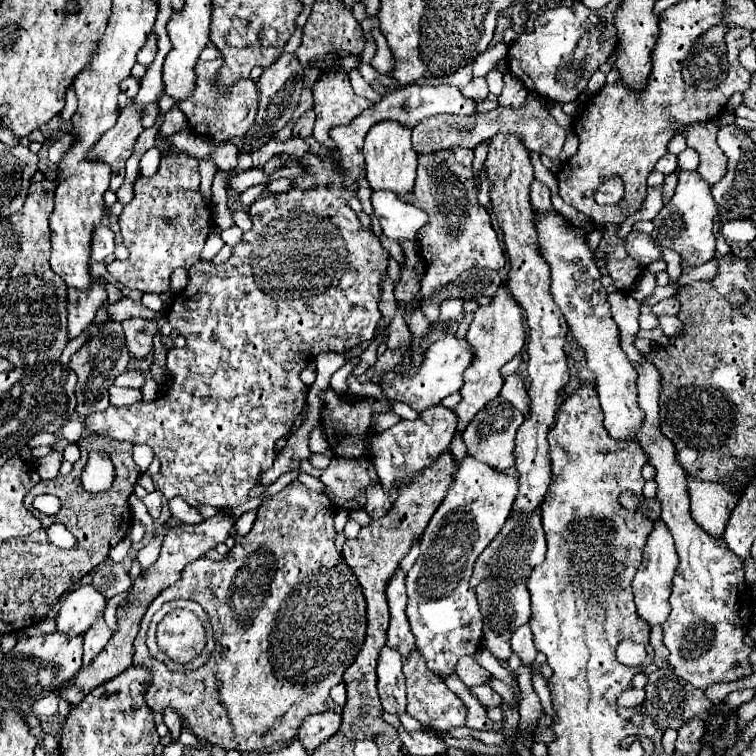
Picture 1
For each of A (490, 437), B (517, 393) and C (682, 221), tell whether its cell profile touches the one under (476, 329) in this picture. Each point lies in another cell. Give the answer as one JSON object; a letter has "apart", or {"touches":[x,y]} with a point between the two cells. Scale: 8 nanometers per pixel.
{"A":{"touches":[478,411]},"B":{"touches":[502,386]},"C":"apart"}

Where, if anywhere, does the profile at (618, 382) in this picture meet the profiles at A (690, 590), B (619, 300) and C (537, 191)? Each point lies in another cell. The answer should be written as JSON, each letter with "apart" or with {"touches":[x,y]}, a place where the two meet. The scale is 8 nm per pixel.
{"A":{"touches":[639,405]},"B":{"touches":[619,333]},"C":{"touches":[546,212]}}

